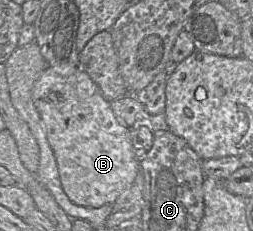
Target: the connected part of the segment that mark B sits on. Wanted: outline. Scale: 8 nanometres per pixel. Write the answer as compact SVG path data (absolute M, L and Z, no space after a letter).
M48 66L34 85L33 101L56 158L59 178L68 198L73 203L88 208L113 205L133 184L140 170L140 153L135 149L131 130L119 122L110 101L80 66Z

